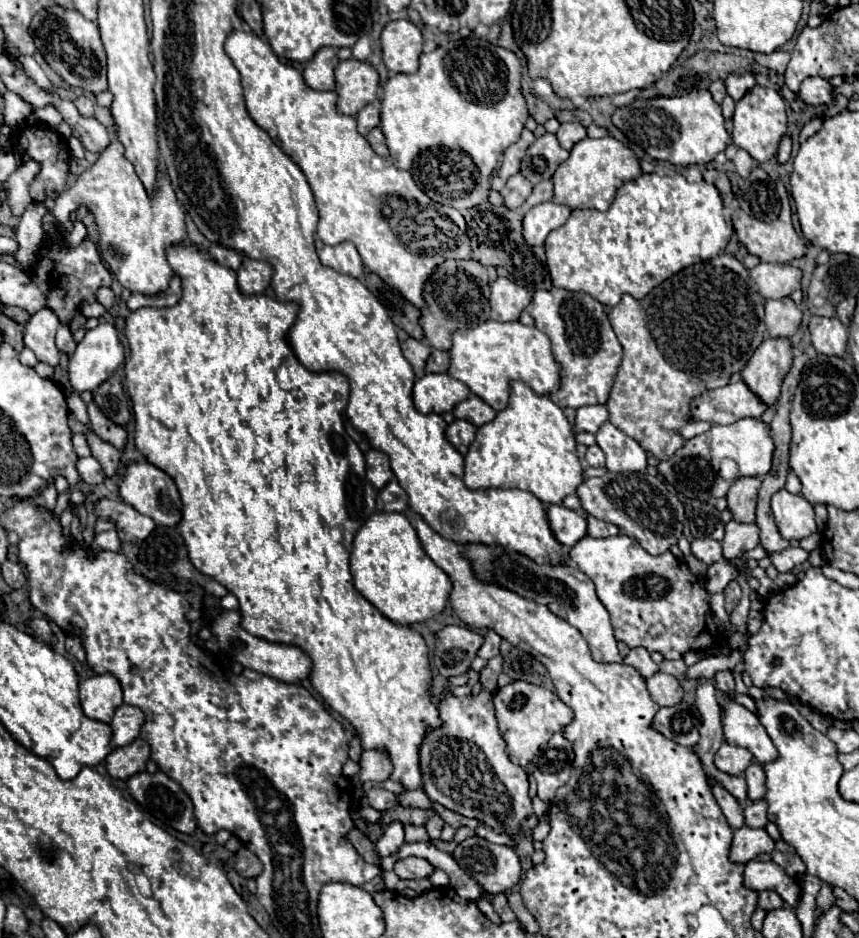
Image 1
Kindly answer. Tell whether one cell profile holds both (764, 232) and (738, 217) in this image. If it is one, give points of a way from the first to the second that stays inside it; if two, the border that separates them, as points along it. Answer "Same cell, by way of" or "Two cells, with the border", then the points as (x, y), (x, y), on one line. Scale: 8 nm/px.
Same cell, by way of (751, 221)

